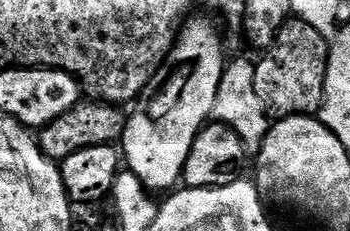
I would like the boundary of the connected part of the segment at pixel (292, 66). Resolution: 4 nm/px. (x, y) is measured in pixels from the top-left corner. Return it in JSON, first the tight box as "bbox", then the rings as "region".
{"bbox":[255,17,328,116],"region":[[[298,17],[284,22],[270,47],[266,48],[264,55],[267,56],[255,63],[257,97],[261,97],[261,105],[268,116],[314,116],[322,108],[328,54],[327,43],[313,25]]]}

